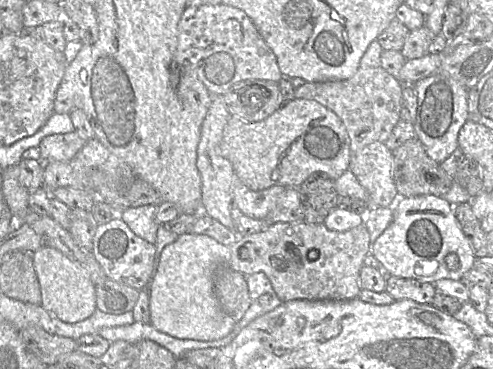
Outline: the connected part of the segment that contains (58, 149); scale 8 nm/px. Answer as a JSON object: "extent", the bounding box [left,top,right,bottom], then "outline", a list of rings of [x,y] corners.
{"extent":[39,132,86,163],"outline":[[[77,132],[45,137],[39,145],[42,163],[68,162],[85,145],[86,140]]]}

